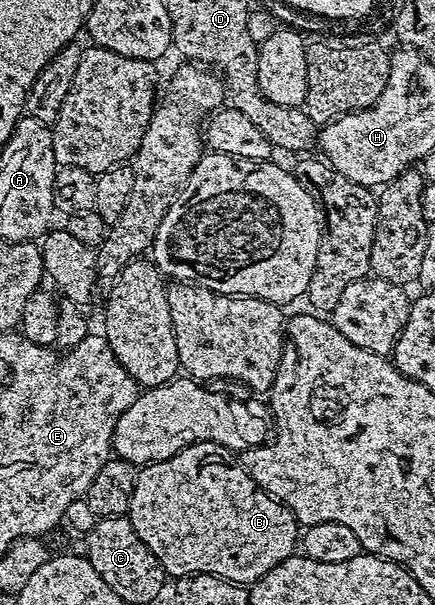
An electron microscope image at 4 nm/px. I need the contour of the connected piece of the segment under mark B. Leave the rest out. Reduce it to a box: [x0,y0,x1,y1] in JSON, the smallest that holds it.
[127,443,299,585]

